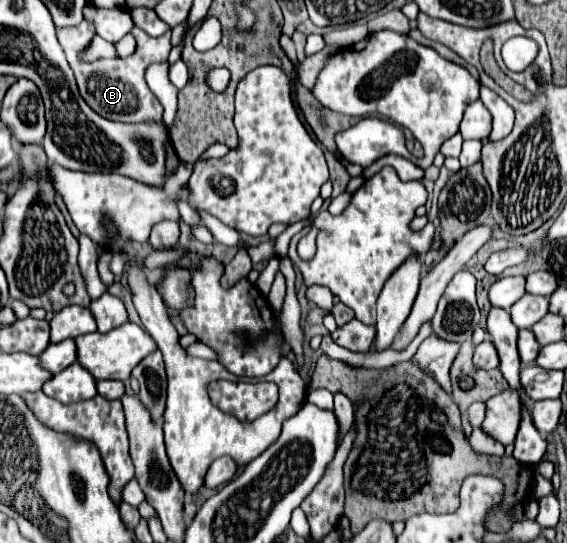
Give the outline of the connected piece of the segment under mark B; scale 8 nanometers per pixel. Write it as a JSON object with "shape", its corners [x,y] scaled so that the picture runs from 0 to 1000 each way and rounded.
{"shape":[[[146,39],[139,53],[104,53],[101,76],[108,79],[118,101],[118,112],[132,134],[143,179],[168,208],[210,227],[273,227],[287,215],[287,193],[259,160],[256,127],[266,116],[295,112],[298,94],[302,94],[302,76],[298,76],[302,61],[287,61],[284,68],[259,68],[259,61],[252,57],[235,57],[235,64],[242,72],[242,90],[235,101],[220,109],[175,109],[157,120],[136,109],[136,98],[150,90],[150,83],[157,83],[157,76],[164,72],[160,46],[153,46],[153,39]]]}

